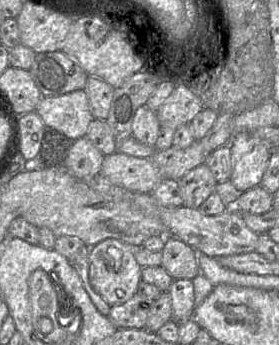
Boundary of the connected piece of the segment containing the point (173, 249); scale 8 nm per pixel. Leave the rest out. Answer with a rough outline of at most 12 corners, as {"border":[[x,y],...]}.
{"border":[[165,237],[161,265],[174,280],[200,274],[197,252]]}

